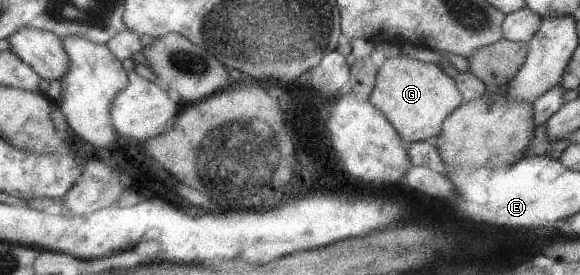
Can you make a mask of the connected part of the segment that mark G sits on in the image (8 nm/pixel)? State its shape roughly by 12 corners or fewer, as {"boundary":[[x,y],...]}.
{"boundary":[[436,64],[377,68],[369,103],[402,141],[432,141],[465,101]]}

